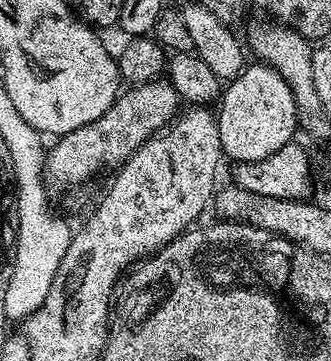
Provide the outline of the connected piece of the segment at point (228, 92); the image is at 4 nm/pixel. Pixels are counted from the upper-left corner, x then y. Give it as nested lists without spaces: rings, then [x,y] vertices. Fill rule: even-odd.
[[[262,64],[244,66],[236,78],[226,83],[217,103],[217,121],[224,155],[232,158],[235,164],[256,162],[265,160],[265,156],[273,156],[273,152],[296,137],[295,126],[300,125],[289,84],[281,80],[272,66]]]

